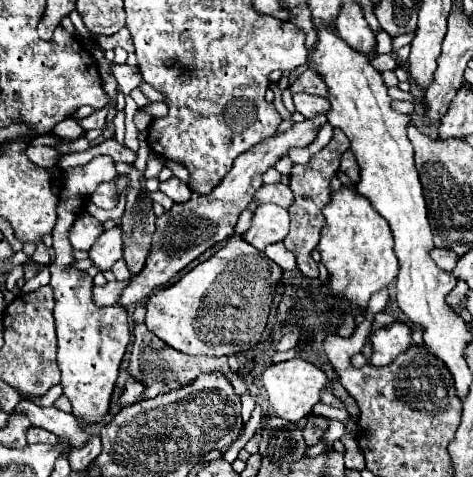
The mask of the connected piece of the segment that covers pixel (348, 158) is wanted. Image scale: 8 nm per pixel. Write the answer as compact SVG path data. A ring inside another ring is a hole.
M347 149L347 151L343 153L343 157L341 157L341 171L343 171L353 183L357 183L357 177L359 177L359 165L357 165L355 155L353 155L351 149Z

